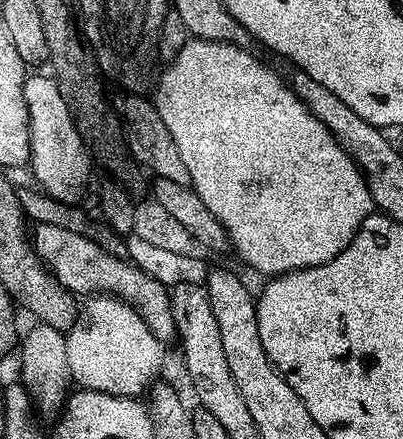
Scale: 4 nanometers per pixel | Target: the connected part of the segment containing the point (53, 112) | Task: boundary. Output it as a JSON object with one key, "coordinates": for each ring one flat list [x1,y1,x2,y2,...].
{"coordinates":[[34,72,29,75,26,79,26,83,22,85,24,88,24,100,28,104,28,120,30,121,30,161,28,163,28,170,31,170,34,173,34,178,39,182,40,185,43,186,44,189,47,190,48,193,51,194,54,198,49,198,46,194,41,194,38,190,24,190,24,188,18,190,18,199,20,200,20,204,22,205,22,213,26,215,27,219,31,223,37,224,43,222,44,224,56,224,56,228,68,228,68,232,80,232,81,234,89,235,90,231,90,218,85,214,84,211,81,210,78,206,70,206,66,207,62,202,74,202,78,197,82,194,82,189,85,188,86,185,90,182,90,166,92,167,92,159,90,156,89,150,86,149,86,145,84,144,84,140,80,136,80,132,76,128,76,124,72,120,72,112,68,108,68,104,64,104,64,96,60,96,60,88,58,87,58,82,54,77,52,77,49,73,46,74,38,74,42,72]]}

